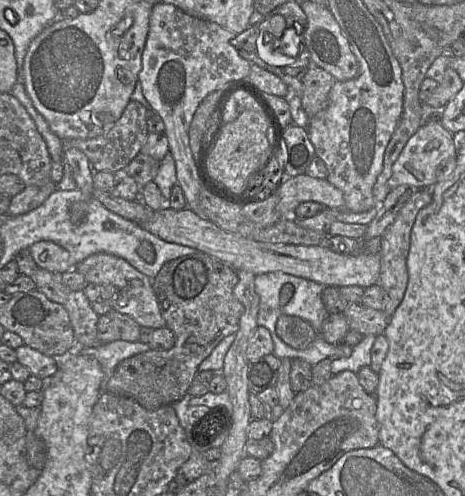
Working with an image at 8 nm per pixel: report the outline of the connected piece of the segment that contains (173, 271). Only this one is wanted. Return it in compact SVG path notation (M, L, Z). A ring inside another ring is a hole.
M199 250L166 262L152 280L152 287L161 315L165 320L165 327L173 332L175 343L170 349L149 348L121 361L107 383L107 391L131 398L148 410L173 406L180 401L187 394L200 363L211 354L224 337L235 334L239 328L244 307L234 297L233 290L237 282L236 270L225 262Z

